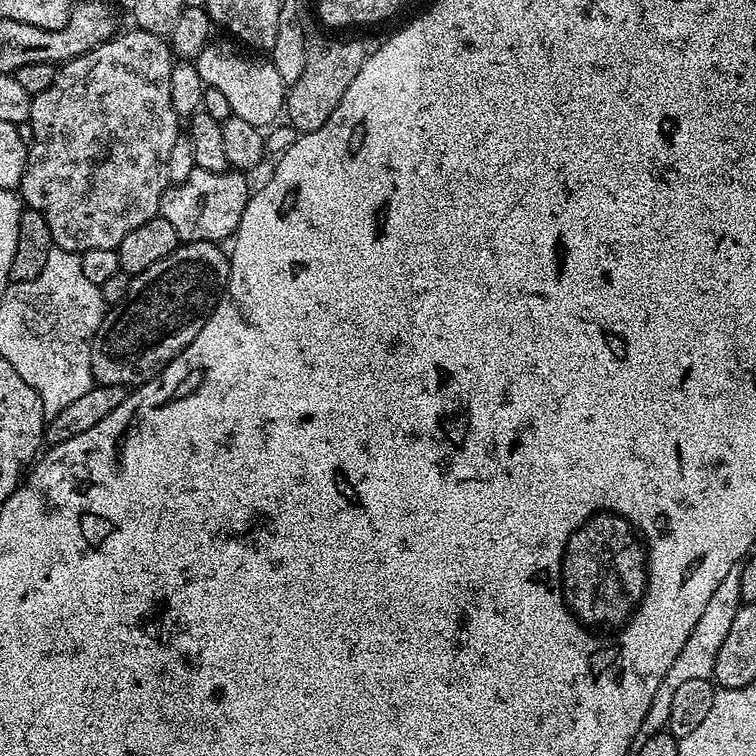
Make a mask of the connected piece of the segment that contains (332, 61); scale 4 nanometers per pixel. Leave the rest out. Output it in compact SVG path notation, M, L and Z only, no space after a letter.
M324 40L321 44L313 43L306 54L302 75L286 92L283 111L286 116L288 112L287 123L300 134L318 130L318 126L326 126L326 118L330 118L338 102L342 102L342 94L346 94L358 70L362 70L362 62L368 53L369 49L364 48L360 40Z

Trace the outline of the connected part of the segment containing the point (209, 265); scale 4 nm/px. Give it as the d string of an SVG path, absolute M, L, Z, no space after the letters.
M190 240L177 246L165 260L154 262L154 266L132 277L126 298L105 311L94 334L90 366L92 379L97 385L128 388L145 384L155 378L183 348L194 342L198 330L206 326L210 314L216 309L216 303L228 283L230 260L225 249L223 252L220 248L223 247L211 240Z

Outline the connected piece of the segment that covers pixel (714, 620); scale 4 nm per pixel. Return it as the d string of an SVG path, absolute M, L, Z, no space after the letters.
M739 567L732 568L730 574L726 574L726 578L722 578L722 582L718 582L718 590L714 590L714 594L710 594L710 602L706 602L702 616L698 618L694 630L690 630L690 638L686 638L686 646L682 646L682 650L678 654L678 658L674 658L670 670L666 670L666 676L662 678L656 694L649 704L649 709L646 710L649 720L658 719L663 713L664 703L674 690L678 690L678 686L682 686L682 682L690 682L690 678L708 680L711 677L718 646L722 646L722 641L726 639L726 633L730 630L730 622L734 622L734 614L742 603L738 590L739 577Z

